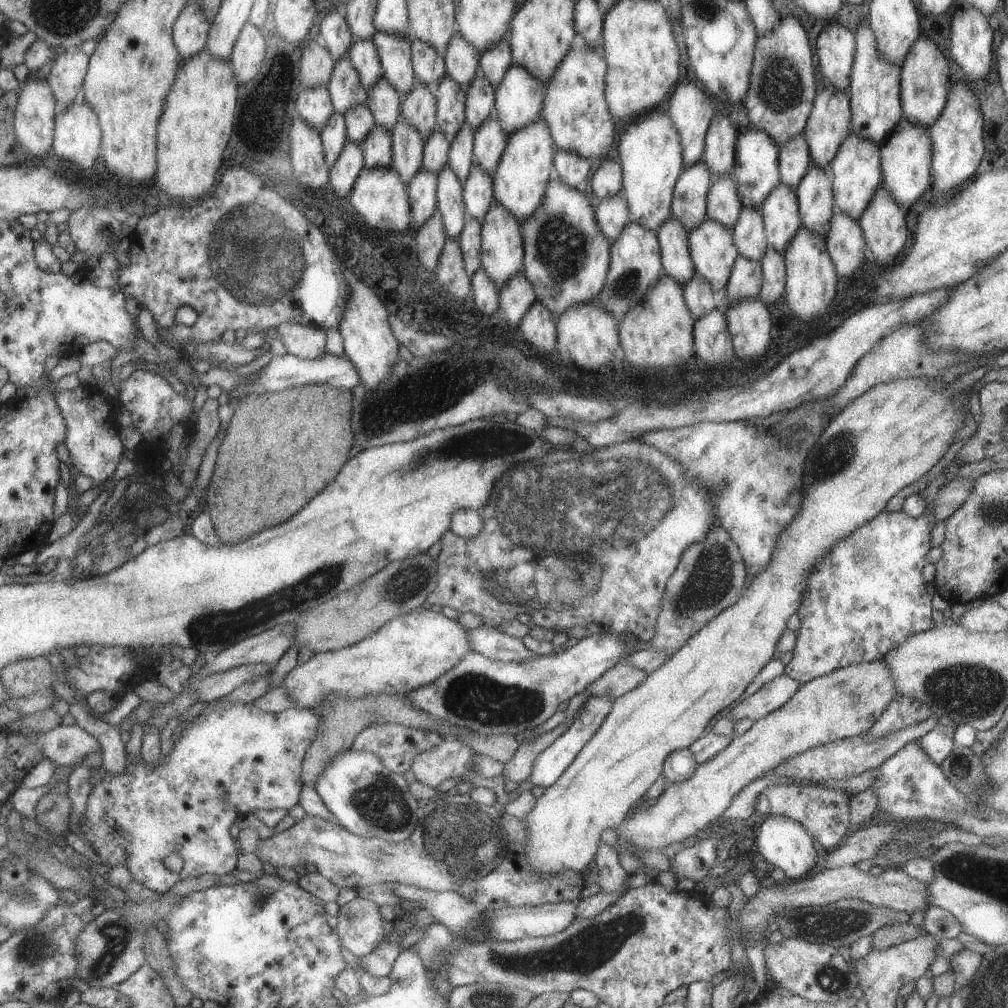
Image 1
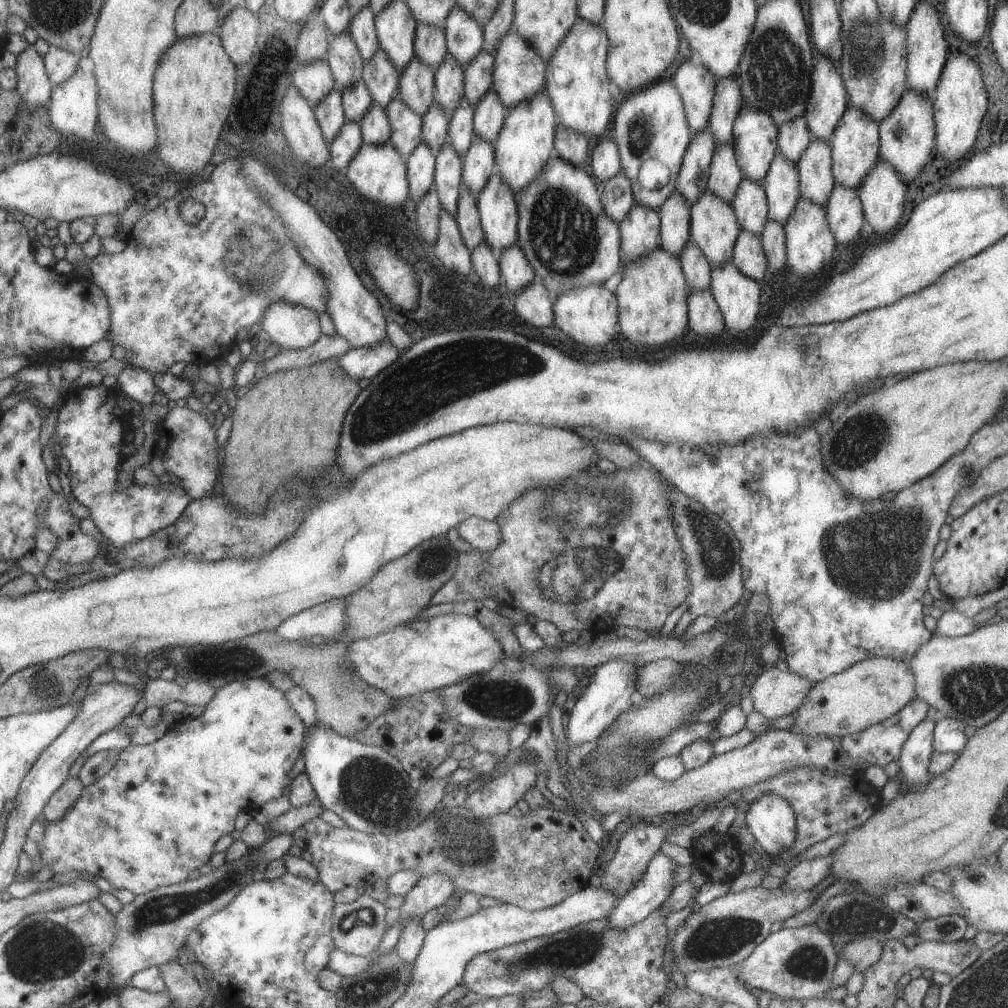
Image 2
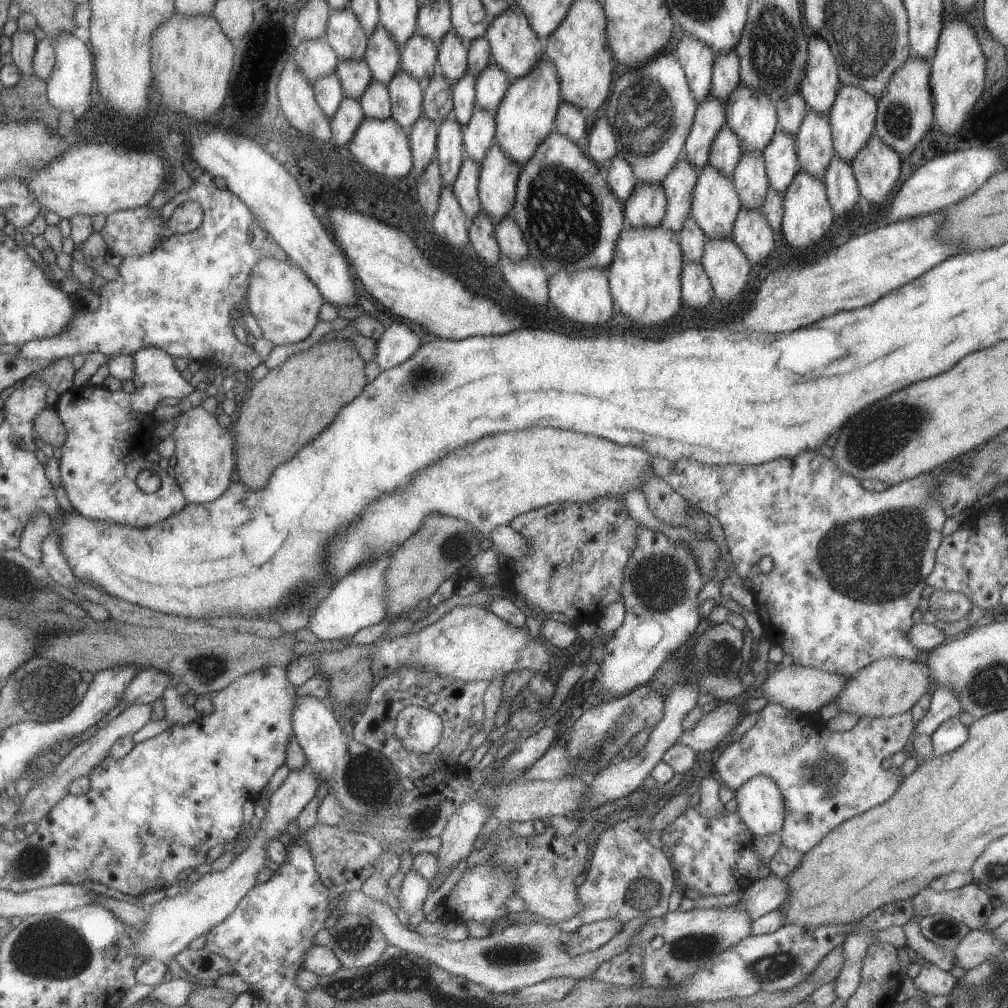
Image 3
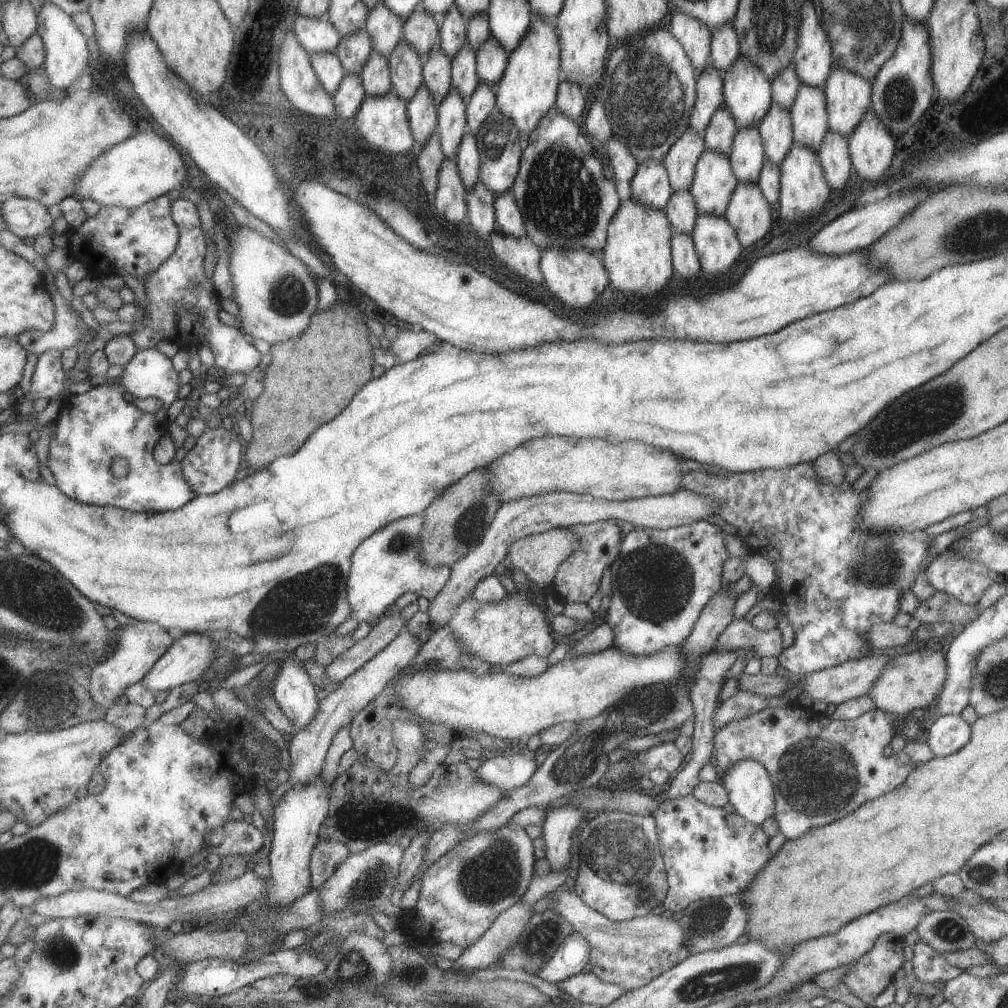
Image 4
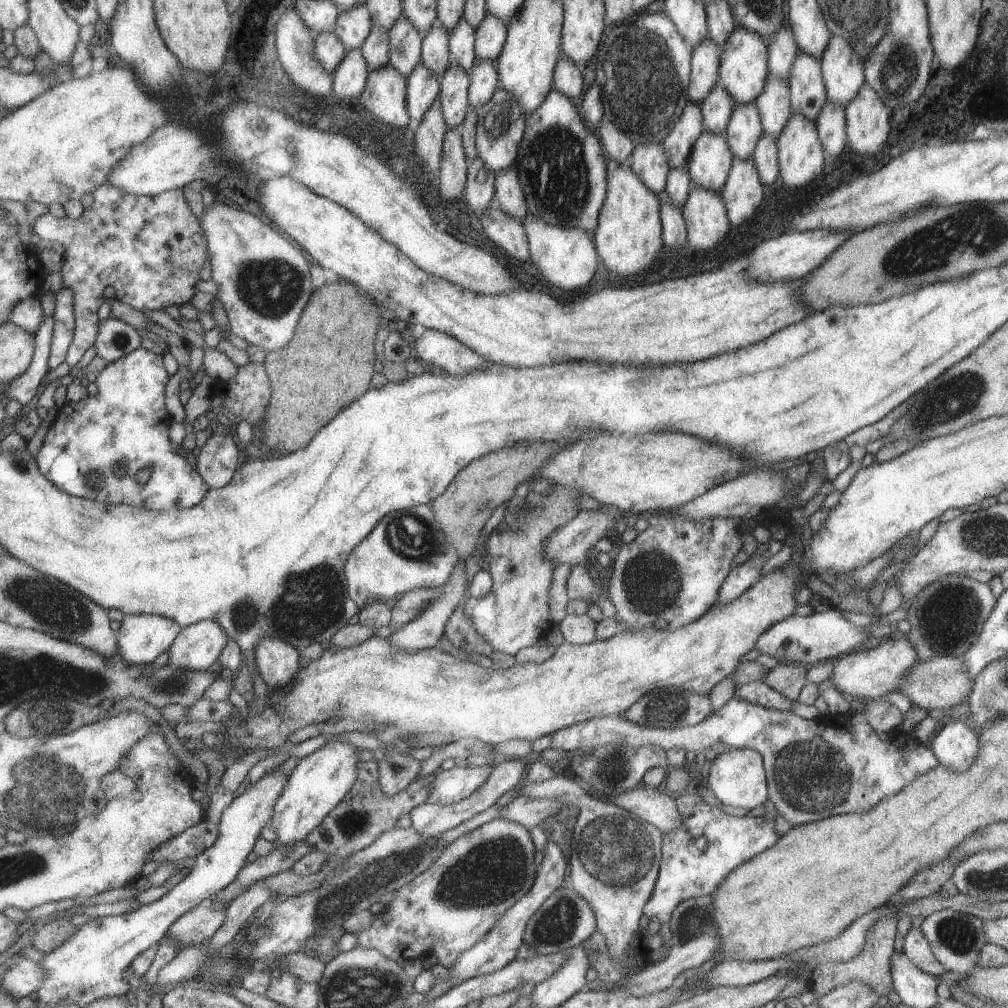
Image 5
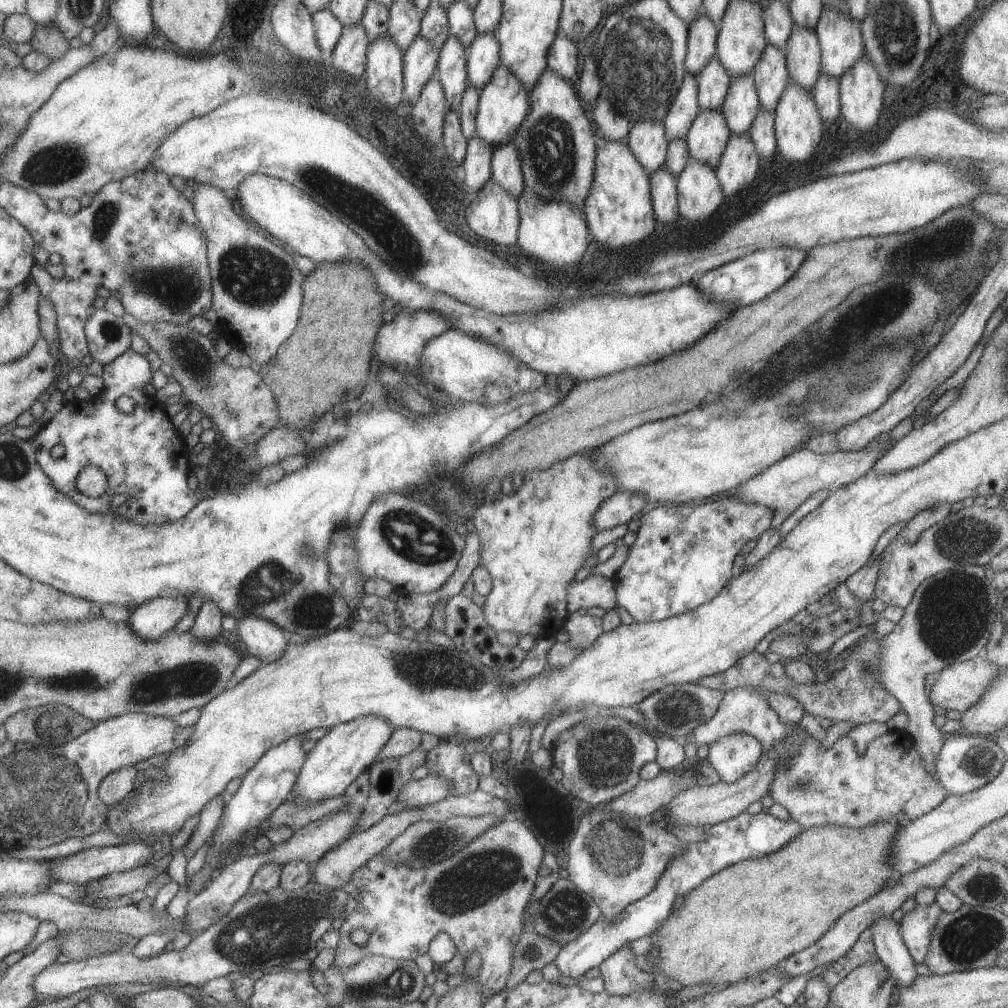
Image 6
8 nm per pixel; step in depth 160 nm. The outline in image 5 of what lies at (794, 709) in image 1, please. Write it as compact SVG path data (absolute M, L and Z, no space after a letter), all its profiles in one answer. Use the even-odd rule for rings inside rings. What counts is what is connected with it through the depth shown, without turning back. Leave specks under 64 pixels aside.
M933 655L928 662L916 662L916 665L902 678L900 685L901 692L910 702L919 708L930 712L936 708L946 710L950 706L957 706L972 691L974 679L970 677L964 660L961 657L952 657L949 655Z

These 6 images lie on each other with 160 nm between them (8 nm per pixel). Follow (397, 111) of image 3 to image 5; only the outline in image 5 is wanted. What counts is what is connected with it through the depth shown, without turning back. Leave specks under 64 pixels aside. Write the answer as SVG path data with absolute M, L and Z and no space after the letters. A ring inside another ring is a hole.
M403 16L388 28L388 62L405 78L419 63L422 37L417 27Z

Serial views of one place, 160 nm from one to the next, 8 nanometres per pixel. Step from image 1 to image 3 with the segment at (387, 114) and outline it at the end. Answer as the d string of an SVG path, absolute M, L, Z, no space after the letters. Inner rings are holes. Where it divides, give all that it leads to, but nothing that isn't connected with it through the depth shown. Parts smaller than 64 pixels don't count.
M380 25L367 37L364 60L371 72L371 78L385 86L400 69L400 50Z

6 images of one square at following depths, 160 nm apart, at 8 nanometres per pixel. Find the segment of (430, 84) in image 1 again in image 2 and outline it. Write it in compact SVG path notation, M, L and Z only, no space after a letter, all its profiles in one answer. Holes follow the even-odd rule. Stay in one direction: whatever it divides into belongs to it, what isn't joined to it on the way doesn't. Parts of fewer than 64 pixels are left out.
M417 21L413 40L416 56L427 63L434 72L448 53L444 41L444 29Z

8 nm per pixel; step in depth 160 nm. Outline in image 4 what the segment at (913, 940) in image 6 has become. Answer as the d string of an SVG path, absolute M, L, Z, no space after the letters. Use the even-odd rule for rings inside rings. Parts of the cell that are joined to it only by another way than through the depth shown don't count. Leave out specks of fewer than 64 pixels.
M919 939L912 947L913 977L925 984L934 984L943 980L945 983L962 972L960 968L951 966L936 950Z

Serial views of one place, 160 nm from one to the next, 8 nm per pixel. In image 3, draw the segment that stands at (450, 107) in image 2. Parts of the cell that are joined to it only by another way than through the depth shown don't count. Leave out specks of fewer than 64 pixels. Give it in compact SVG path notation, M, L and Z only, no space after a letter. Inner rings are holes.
M450 29L437 49L437 62L441 76L449 82L455 84L466 72L467 45L457 37L457 34Z

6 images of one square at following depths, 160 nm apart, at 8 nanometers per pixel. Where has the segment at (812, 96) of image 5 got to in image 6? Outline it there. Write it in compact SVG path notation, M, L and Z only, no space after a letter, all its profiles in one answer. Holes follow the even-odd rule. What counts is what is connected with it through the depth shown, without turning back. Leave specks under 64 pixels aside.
M793 23L784 46L789 80L810 92L821 68L815 31Z

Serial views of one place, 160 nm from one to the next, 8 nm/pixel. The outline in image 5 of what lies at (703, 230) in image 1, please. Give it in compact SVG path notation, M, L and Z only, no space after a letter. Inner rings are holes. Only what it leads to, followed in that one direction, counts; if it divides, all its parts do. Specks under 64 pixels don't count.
M704 128L696 136L686 160L691 186L701 185L720 194L733 157L726 133L712 133Z

